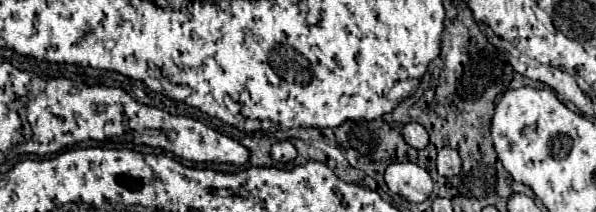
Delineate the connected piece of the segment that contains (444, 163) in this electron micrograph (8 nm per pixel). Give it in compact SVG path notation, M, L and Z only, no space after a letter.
M445 146L439 150L437 154L437 170L441 176L455 176L461 170L461 158L457 154L457 150Z

